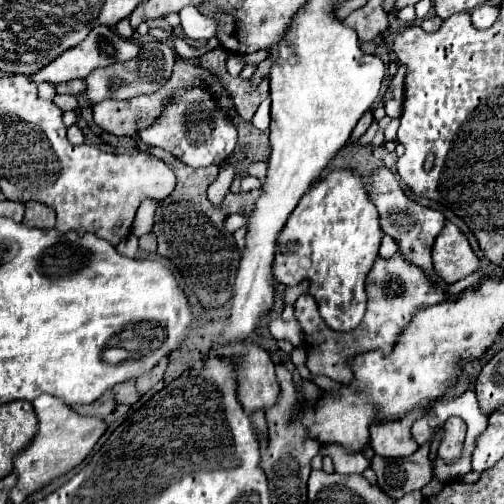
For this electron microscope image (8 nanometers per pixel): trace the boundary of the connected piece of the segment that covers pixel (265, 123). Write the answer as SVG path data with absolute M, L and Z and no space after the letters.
M267 98L267 100L263 100L259 104L259 108L257 108L257 112L255 112L253 120L251 120L255 128L259 128L259 130L267 130L269 128L269 106L271 106L271 98Z

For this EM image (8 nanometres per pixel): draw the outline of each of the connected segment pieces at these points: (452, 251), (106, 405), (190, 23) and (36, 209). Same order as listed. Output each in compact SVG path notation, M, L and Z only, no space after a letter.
M453 222L445 224L433 244L433 268L447 284L465 278L479 268L479 258L469 246L469 240Z
M105 392L101 398L87 406L79 406L79 414L83 416L97 416L97 418L107 418L115 410L115 400L111 392Z
M187 6L179 12L181 18L181 26L187 38L193 40L209 40L217 34L217 22L213 22L211 18L205 18L195 6Z
M27 202L23 224L33 226L33 228L41 228L41 230L49 230L55 226L55 212L41 202Z

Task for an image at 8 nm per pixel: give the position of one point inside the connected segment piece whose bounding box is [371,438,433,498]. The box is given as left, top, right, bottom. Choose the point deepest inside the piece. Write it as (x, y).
(396, 476)

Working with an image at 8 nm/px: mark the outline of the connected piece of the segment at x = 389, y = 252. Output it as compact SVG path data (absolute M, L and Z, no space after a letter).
M385 234L383 240L381 240L381 250L379 250L379 254L381 254L383 258L389 258L389 256L393 256L395 252L397 252L397 242L395 242L389 234Z

